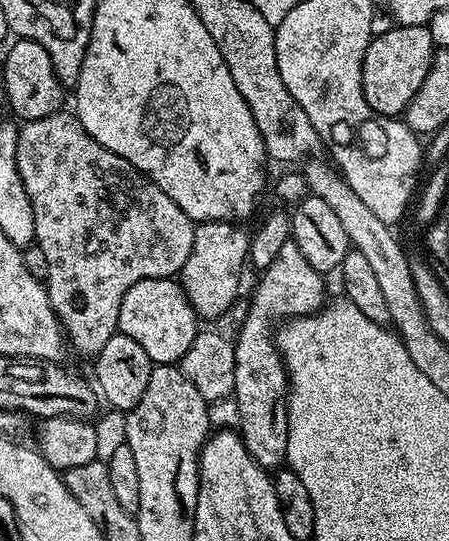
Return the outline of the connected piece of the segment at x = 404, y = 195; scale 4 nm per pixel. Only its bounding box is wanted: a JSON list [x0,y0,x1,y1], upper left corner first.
[327,110,421,224]

